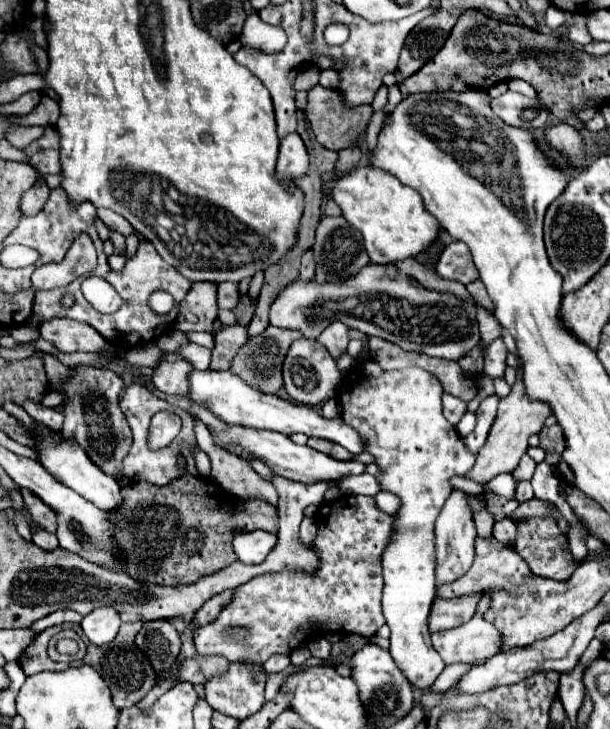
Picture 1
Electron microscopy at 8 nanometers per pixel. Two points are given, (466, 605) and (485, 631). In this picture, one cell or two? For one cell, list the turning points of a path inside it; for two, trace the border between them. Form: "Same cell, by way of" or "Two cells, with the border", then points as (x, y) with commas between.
Two cells, with the border (431, 632), (453, 629), (468, 623), (474, 617), (483, 594)

